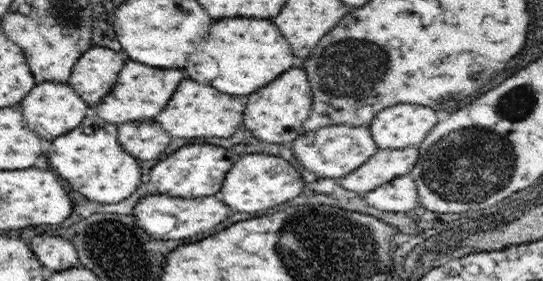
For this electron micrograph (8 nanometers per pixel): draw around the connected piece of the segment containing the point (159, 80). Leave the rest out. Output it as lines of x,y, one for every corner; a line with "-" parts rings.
128,62
118,74
114,90
106,94
104,102
94,106
94,112
96,116
110,124
126,124
132,120
154,118
156,114
160,114
160,110
164,110
166,102
172,98
182,78
184,78
182,70
158,70
152,66
142,66
140,62

